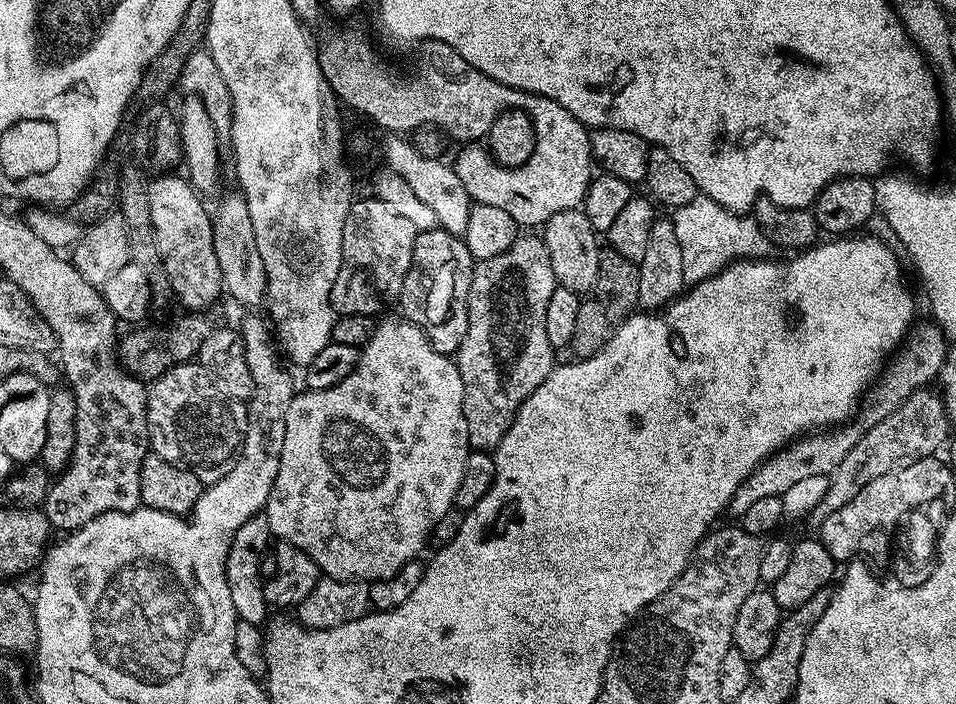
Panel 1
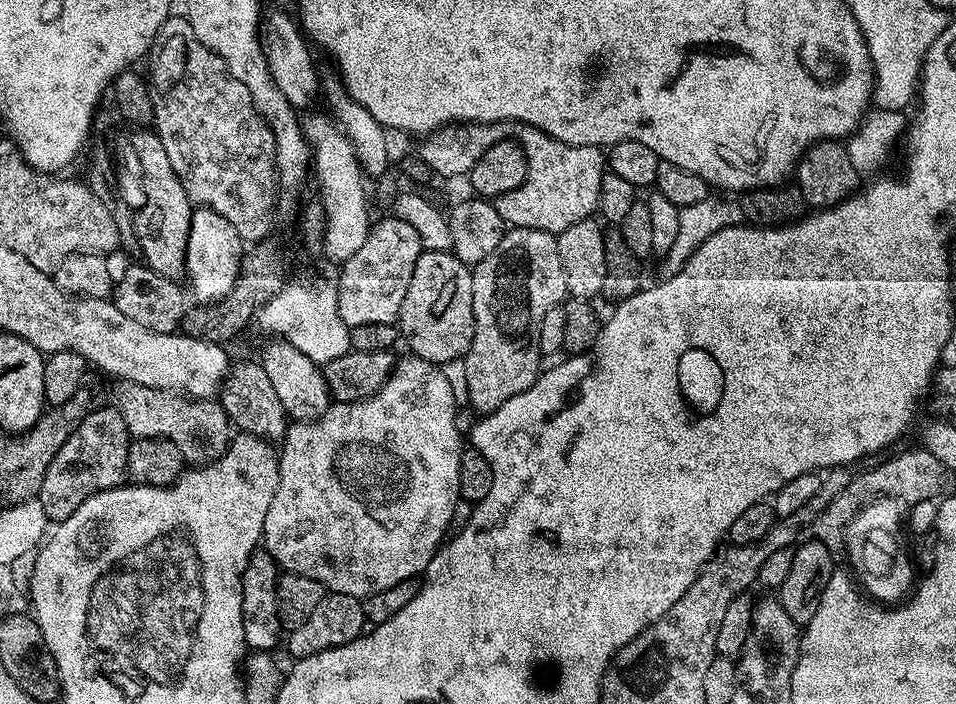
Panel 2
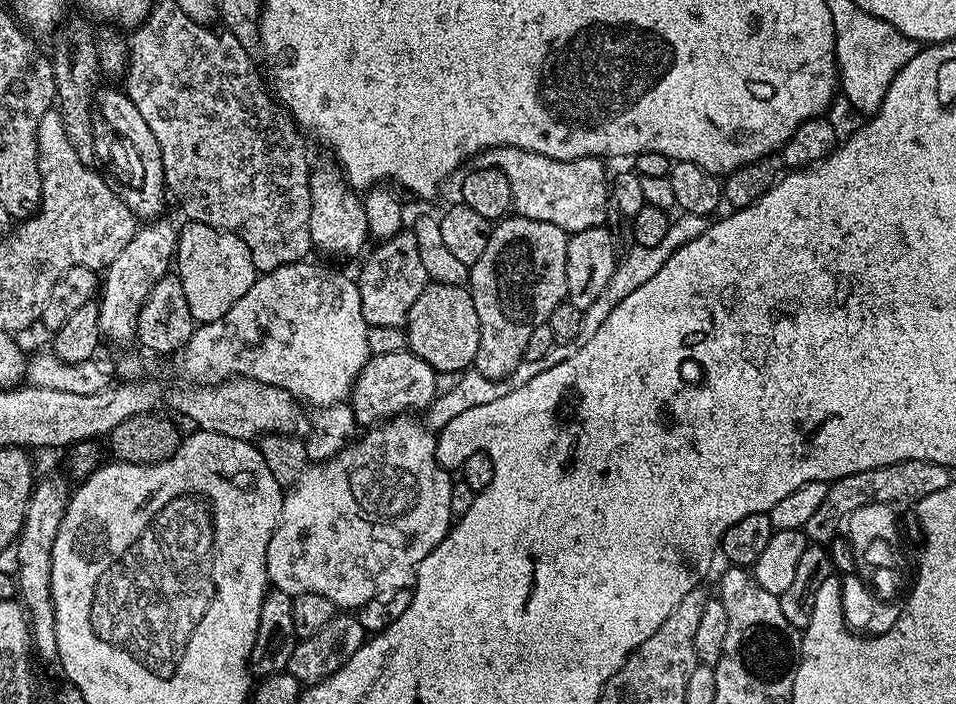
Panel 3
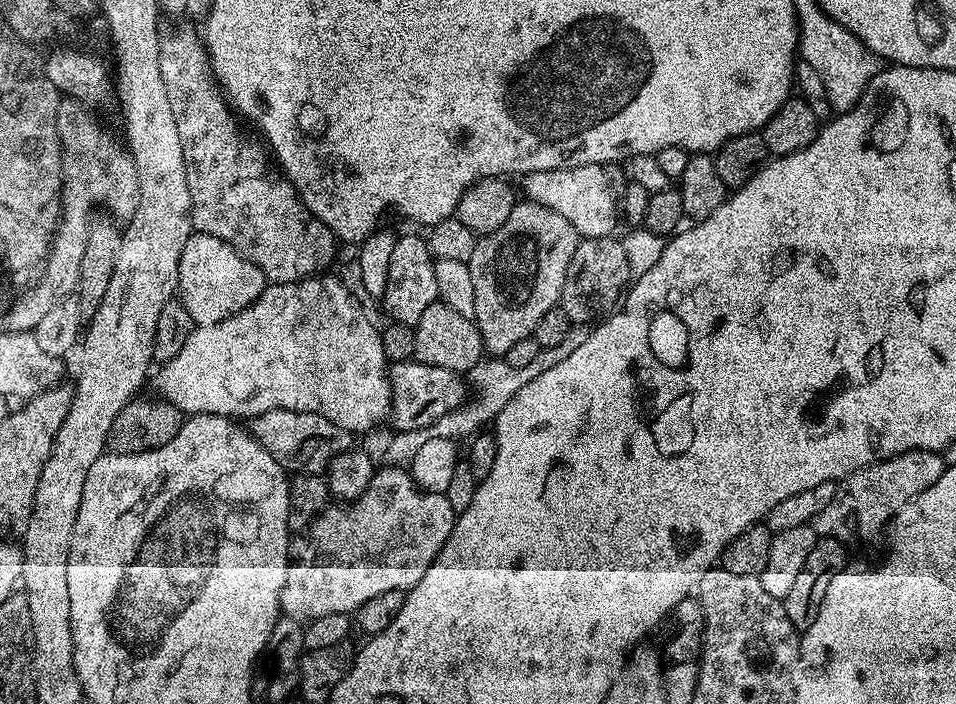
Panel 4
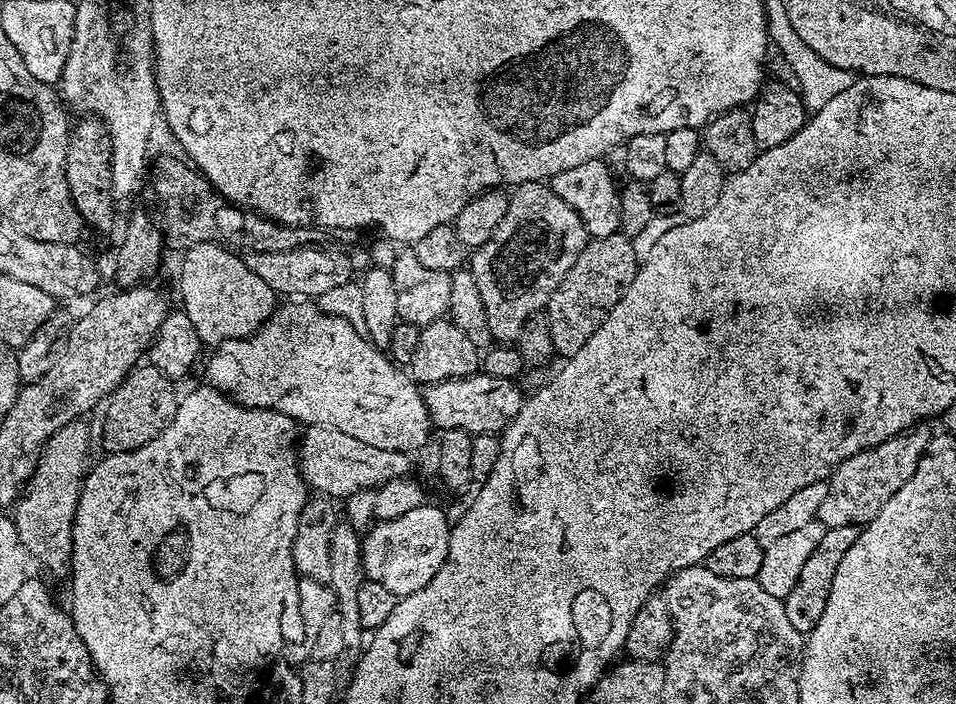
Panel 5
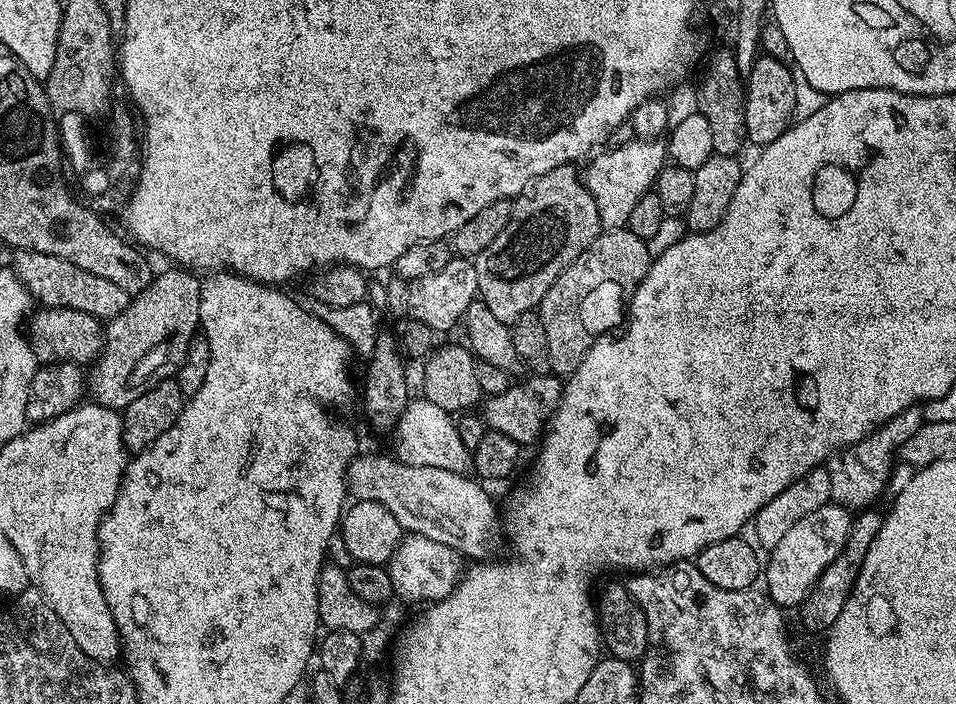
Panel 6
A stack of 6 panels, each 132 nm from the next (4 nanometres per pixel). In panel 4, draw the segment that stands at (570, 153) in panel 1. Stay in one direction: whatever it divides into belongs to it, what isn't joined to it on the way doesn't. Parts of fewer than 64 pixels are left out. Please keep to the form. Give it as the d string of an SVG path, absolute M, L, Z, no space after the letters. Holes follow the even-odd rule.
M599 164L532 172L523 177L523 195L554 210L554 214L562 214L581 238L593 240L599 236L612 236L616 220L618 224L618 196L615 191L612 193L612 184L604 172L607 171Z

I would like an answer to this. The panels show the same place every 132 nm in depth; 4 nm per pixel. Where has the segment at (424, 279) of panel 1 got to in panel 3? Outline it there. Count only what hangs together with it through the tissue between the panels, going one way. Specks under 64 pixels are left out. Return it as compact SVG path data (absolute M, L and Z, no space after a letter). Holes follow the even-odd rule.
M428 283L418 296L418 302L414 302L414 306L410 308L406 331L408 348L438 374L460 374L475 365L480 327L478 310L474 310L472 293L467 287L459 284Z

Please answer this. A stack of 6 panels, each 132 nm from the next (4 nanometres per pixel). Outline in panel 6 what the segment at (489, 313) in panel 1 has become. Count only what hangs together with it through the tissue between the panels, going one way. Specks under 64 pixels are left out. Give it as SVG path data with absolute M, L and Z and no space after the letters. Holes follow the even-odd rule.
M563 164L542 174L515 197L506 230L502 230L502 234L498 234L498 238L494 238L494 242L490 242L490 246L486 246L482 254L474 257L480 287L479 299L490 306L490 311L497 316L498 322L509 326L515 324L520 317L539 309L546 290L554 286L558 274L562 274L566 266L573 264L601 231L598 206L594 206L594 198L584 185L576 164Z

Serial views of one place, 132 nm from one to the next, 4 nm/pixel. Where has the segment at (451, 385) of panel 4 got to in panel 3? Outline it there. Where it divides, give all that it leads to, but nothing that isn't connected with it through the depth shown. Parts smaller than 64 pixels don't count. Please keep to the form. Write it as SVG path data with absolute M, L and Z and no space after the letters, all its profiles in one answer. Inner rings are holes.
M405 350L398 354L369 355L366 366L362 366L362 370L354 382L350 397L350 407L357 425L375 426L397 416L416 414L419 408L420 411L427 409L428 405L431 404L438 395L436 380L438 380L438 373L435 372L429 364L422 362L422 358L418 358L411 350Z

